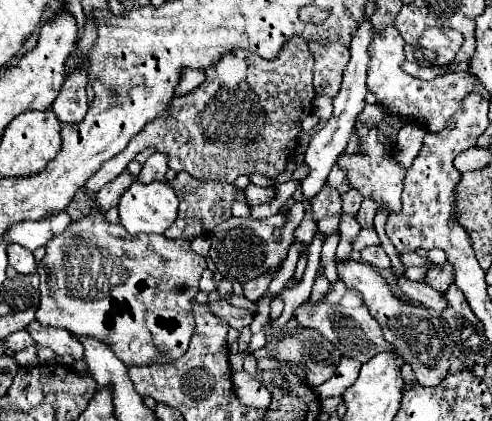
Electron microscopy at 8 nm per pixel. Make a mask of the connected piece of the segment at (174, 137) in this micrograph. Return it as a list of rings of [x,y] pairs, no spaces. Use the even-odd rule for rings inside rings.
[[[294,37],[286,43],[286,47],[280,51],[280,55],[274,61],[262,59],[254,53],[248,53],[248,59],[242,55],[224,55],[212,69],[206,71],[206,81],[190,91],[188,95],[172,99],[170,113],[166,117],[160,117],[152,123],[148,123],[134,139],[128,143],[128,147],[106,161],[98,169],[94,177],[90,177],[84,185],[84,193],[98,193],[108,181],[118,177],[126,171],[128,163],[144,149],[154,147],[160,153],[170,155],[170,169],[174,171],[188,171],[194,179],[200,181],[236,181],[240,175],[266,175],[270,179],[278,177],[288,161],[288,155],[296,149],[298,133],[302,131],[300,123],[308,113],[312,113],[312,101],[314,101],[314,89],[312,89],[312,71],[314,61],[312,53],[304,39]]]

